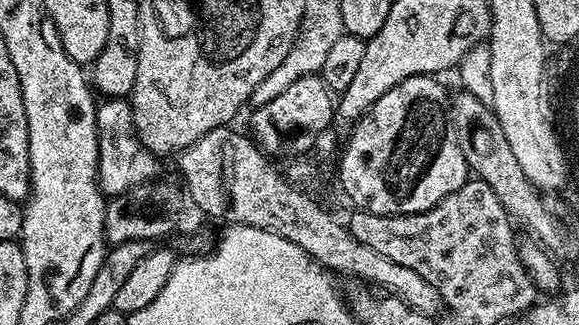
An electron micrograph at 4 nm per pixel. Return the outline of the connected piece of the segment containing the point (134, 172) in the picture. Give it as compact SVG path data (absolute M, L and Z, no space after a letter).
M106 98L97 103L98 115L98 187L103 194L113 196L126 194L146 182L159 177L159 159L151 150L144 148L134 131L132 108L126 98Z

